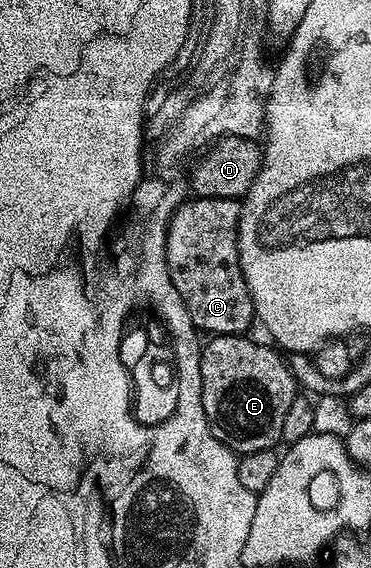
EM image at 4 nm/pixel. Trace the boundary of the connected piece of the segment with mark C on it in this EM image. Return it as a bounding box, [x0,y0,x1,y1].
[165,196,255,337]

